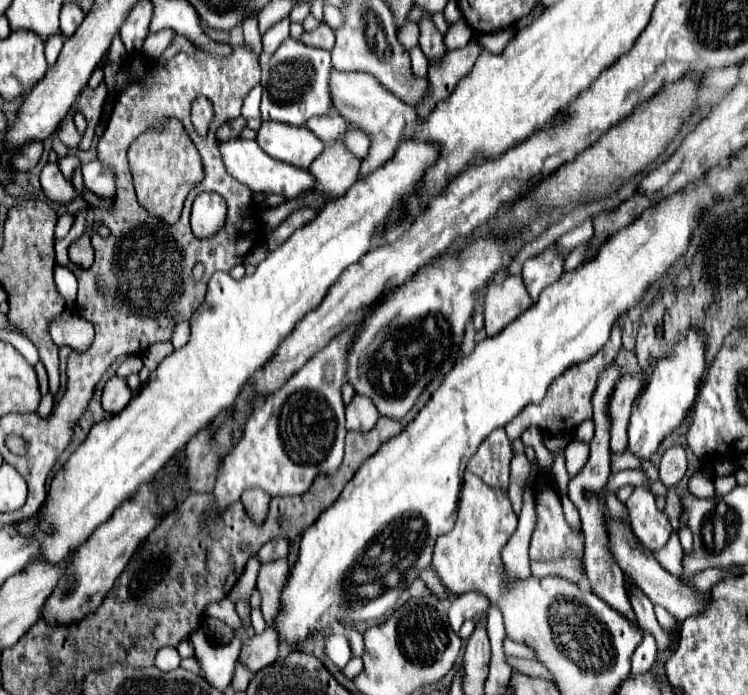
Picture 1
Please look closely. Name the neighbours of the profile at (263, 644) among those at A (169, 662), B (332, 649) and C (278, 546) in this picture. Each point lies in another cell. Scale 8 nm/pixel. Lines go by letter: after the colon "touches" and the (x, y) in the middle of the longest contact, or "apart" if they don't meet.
A: apart
B: apart
C: apart

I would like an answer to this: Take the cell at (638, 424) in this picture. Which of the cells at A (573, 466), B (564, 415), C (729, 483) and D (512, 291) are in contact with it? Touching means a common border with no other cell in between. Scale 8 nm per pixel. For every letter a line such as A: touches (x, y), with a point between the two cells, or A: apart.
A: apart
B: apart
C: apart
D: apart

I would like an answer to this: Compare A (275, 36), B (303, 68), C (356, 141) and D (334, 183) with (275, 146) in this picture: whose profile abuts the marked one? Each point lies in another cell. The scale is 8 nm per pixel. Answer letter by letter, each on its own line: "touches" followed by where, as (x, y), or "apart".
A: apart
B: touches (283, 122)
C: apart
D: touches (318, 156)

